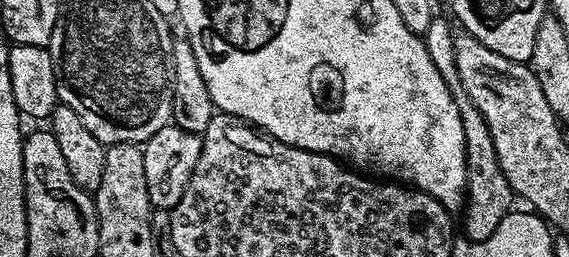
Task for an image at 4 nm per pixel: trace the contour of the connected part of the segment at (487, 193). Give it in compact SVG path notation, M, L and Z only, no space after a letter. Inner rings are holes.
M433 16L430 27L426 27L422 36L430 59L434 59L434 67L438 67L454 103L458 103L458 115L462 115L462 135L466 151L466 183L464 184L466 204L462 209L465 233L463 236L470 241L485 241L490 239L490 235L494 235L494 231L498 231L498 223L502 223L502 219L509 216L511 209L508 208L511 207L512 201L514 202L514 194L498 163L498 151L494 151L494 139L490 139L490 127L486 127L486 119L482 119L482 111L474 107L470 95L466 95L466 87L462 85L462 79L458 79L458 67L452 50L454 25L447 16L445 17Z

